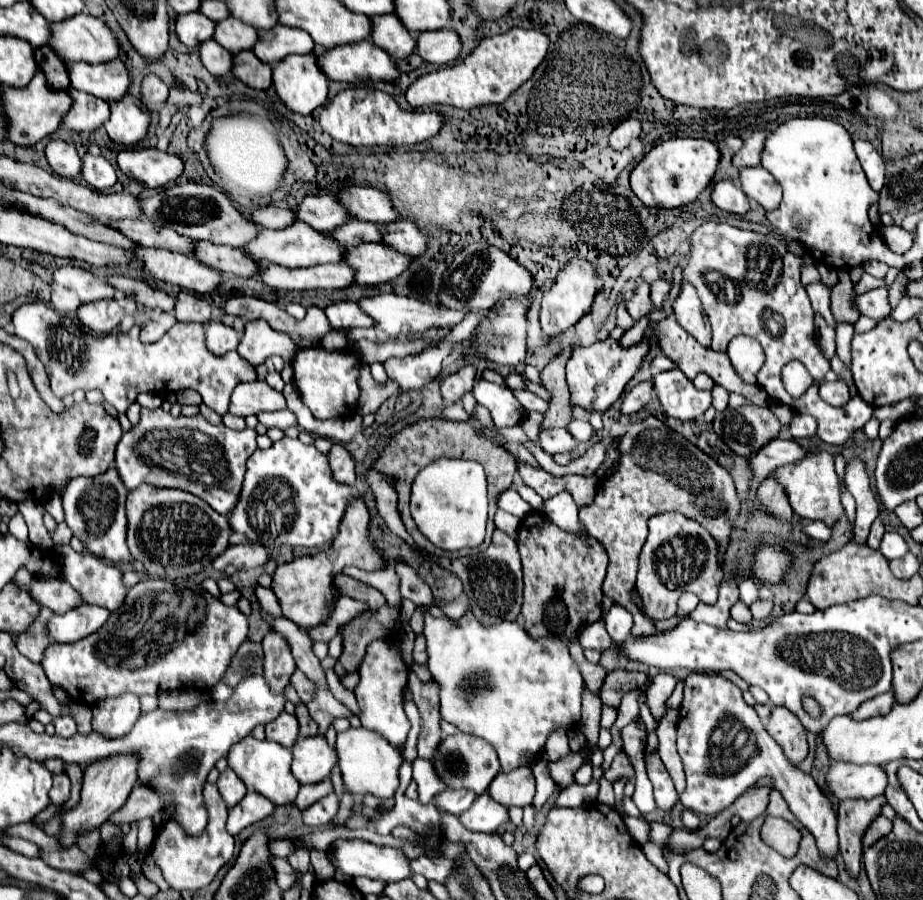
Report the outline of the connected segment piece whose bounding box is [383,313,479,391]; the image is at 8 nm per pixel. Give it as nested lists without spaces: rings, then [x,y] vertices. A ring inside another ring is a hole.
[[[471,313],[465,317],[463,323],[459,323],[459,331],[449,333],[437,345],[423,349],[423,353],[415,353],[403,359],[387,359],[383,365],[389,379],[397,381],[403,391],[423,389],[433,377],[437,377],[437,373],[441,371],[443,359],[449,357],[451,351],[457,345],[461,345],[477,329],[477,323],[479,319]]]

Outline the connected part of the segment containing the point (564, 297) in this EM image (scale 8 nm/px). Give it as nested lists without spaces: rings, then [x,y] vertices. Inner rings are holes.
[[[575,259],[575,261],[567,263],[567,265],[561,269],[561,273],[559,273],[559,277],[557,277],[553,289],[551,289],[549,293],[545,293],[543,299],[541,299],[539,323],[541,323],[543,335],[549,335],[549,337],[555,337],[555,339],[557,339],[557,337],[561,337],[563,333],[567,333],[569,329],[573,329],[573,327],[579,323],[579,319],[585,315],[587,307],[591,307],[593,297],[595,297],[595,293],[597,293],[597,287],[599,287],[599,285],[597,285],[595,271],[593,271],[593,267],[591,267],[587,261]]]

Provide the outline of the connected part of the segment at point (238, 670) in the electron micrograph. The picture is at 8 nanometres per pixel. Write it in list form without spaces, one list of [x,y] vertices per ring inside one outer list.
[[[251,639],[243,641],[243,645],[235,653],[231,665],[227,667],[227,673],[223,675],[223,683],[229,685],[229,687],[235,687],[235,685],[239,685],[239,681],[243,681],[243,677],[247,677],[251,673],[263,675],[263,665],[261,663],[263,663],[261,643],[255,643]]]

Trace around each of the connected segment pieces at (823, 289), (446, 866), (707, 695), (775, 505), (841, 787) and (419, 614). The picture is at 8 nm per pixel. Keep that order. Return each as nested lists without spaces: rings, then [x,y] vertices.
[[[813,283],[813,285],[807,285],[805,289],[809,293],[809,299],[813,303],[813,309],[819,315],[823,315],[829,325],[835,327],[833,315],[831,315],[831,287],[825,285],[825,283]]]
[[[417,857],[411,859],[411,873],[421,873],[425,879],[443,883],[453,869],[453,861],[445,857]]]
[[[689,673],[685,677],[683,707],[679,709],[677,751],[685,765],[687,787],[681,795],[685,809],[715,817],[759,779],[769,777],[795,817],[813,833],[825,857],[837,857],[837,819],[831,801],[821,793],[813,777],[793,767],[779,743],[765,731],[757,711],[743,699],[741,689],[723,675]]]
[[[767,477],[763,481],[763,485],[759,485],[757,489],[757,501],[761,503],[761,507],[769,513],[773,513],[775,517],[783,519],[783,521],[791,521],[793,517],[793,509],[791,503],[787,501],[787,493],[783,493],[783,485],[777,485],[775,477]]]
[[[833,763],[827,777],[829,791],[839,799],[871,799],[883,795],[887,787],[887,775],[877,765],[851,765],[851,763]]]
[[[417,607],[415,609],[415,613],[411,615],[411,621],[409,621],[409,625],[411,625],[411,629],[417,633],[417,635],[421,635],[423,633],[423,621],[425,621],[425,611],[427,611],[429,607]]]

